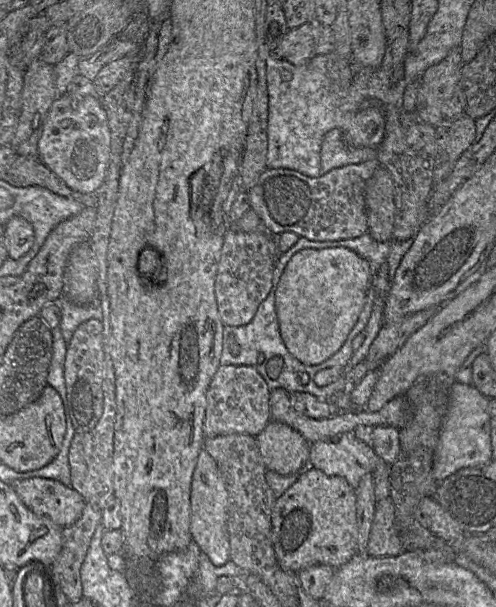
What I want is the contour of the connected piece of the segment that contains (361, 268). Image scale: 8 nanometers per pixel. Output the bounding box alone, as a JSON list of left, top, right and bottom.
[275,248,370,365]

